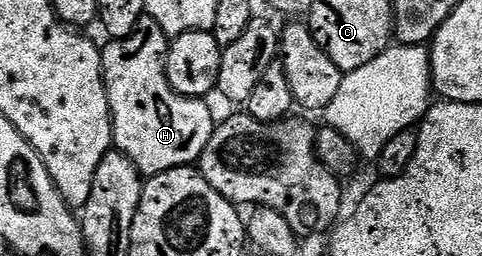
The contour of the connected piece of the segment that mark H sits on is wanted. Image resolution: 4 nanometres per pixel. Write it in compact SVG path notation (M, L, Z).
M143 18L140 25L128 37L110 39L102 52L102 78L106 81L106 96L110 106L110 126L114 128L113 146L128 156L132 165L142 172L143 176L159 175L168 169L188 167L197 164L202 158L204 149L212 137L216 118L210 112L208 102L201 98L190 98L178 95L166 76L167 52L171 40L156 25L156 21Z

